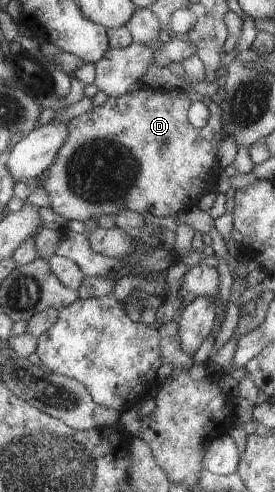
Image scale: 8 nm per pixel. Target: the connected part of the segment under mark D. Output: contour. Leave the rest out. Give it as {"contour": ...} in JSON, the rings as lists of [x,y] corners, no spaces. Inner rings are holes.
{"contour":[[[150,87],[137,88],[136,90],[129,91],[120,97],[109,97],[108,100],[101,106],[94,107],[90,111],[86,111],[82,115],[69,120],[65,125],[67,127],[67,138],[64,140],[63,146],[58,150],[54,161],[48,168],[48,179],[46,183],[39,184],[38,187],[44,186],[48,195],[50,196],[50,204],[48,207],[52,208],[57,214],[60,214],[64,219],[78,219],[80,221],[88,221],[88,219],[98,219],[102,215],[116,215],[122,210],[132,210],[135,212],[152,214],[159,218],[176,216],[178,211],[191,208],[197,205],[198,197],[203,193],[215,192],[217,186],[217,178],[220,174],[219,162],[216,156],[216,151],[223,139],[226,137],[221,119],[221,107],[216,104],[210,96],[194,92],[184,92],[182,90],[174,91],[158,91],[156,97],[156,89]],[[194,101],[202,101],[208,105],[210,109],[210,119],[208,125],[203,128],[192,127],[188,123],[187,111]]]}

